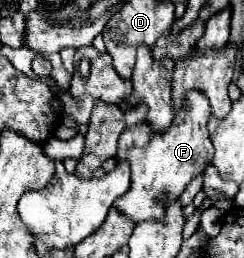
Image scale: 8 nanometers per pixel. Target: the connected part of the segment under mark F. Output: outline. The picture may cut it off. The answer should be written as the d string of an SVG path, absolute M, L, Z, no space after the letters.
M193 89L185 95L183 107L177 111L171 127L165 131L153 131L147 121L139 125L131 125L121 133L117 159L127 159L131 163L131 187L121 199L117 199L115 207L131 217L135 223L145 219L161 219L165 215L163 205L155 201L155 197L163 191L169 193L169 199L175 199L183 193L191 179L195 179L201 171L205 171L207 163L213 157L213 145L207 133L207 121L211 117L209 99L205 93Z

